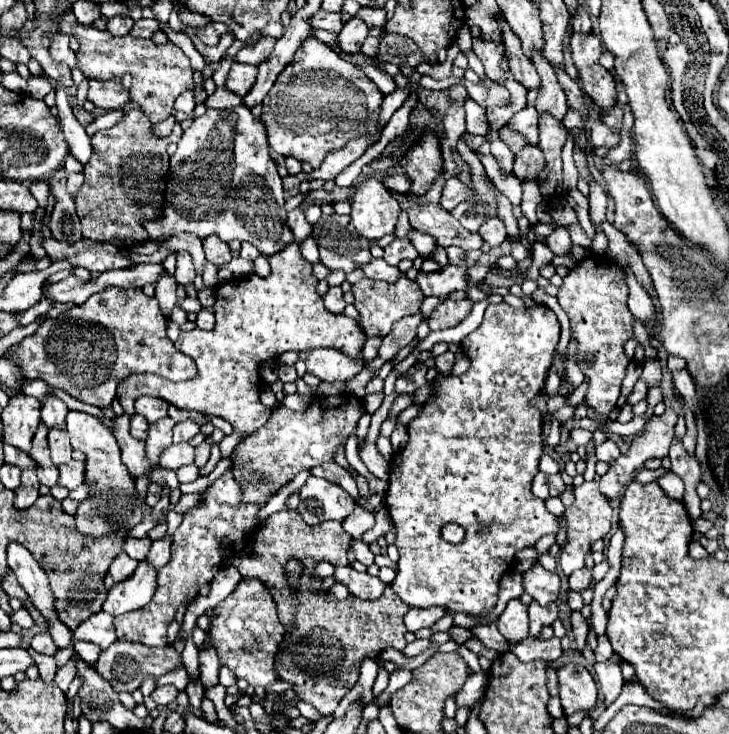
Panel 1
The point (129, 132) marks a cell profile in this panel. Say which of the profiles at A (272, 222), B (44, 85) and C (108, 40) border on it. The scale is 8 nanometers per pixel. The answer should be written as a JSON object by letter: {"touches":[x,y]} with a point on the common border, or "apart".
{"A":{"touches":[161,205]},"B":"apart","C":{"touches":[143,112]}}

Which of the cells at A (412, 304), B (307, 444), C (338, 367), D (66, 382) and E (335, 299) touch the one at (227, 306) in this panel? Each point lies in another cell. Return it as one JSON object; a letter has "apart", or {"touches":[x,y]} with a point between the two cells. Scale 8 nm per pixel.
{"A":{"touches":[363,331]},"B":{"touches":[260,426]},"C":{"touches":[335,348]},"D":{"touches":[162,376]},"E":{"touches":[329,310]}}

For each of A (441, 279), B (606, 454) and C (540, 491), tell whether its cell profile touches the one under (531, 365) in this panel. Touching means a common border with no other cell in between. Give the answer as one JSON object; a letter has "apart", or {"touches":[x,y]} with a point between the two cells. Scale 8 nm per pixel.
{"A":"apart","B":"apart","C":{"touches":[531,489]}}

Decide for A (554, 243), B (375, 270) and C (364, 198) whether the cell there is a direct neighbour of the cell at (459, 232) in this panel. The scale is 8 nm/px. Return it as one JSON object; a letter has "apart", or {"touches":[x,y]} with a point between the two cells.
{"A":"apart","B":"apart","C":{"touches":[396,201]}}

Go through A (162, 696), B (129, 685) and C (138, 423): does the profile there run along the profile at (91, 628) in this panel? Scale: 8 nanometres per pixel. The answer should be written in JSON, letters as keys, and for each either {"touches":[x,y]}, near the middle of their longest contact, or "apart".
{"A":"apart","B":{"touches":[110,644]},"C":"apart"}

